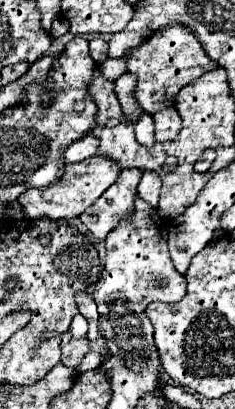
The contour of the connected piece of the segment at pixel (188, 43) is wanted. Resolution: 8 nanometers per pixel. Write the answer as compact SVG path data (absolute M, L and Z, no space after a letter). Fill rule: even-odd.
M171 24L157 30L147 42L135 48L131 58L127 60L127 68L139 78L135 88L137 102L147 114L155 114L159 110L165 110L167 106L175 106L177 92L199 76L203 76L205 72L215 70L217 64L205 54L199 40L195 38L195 34L189 32L189 28Z

